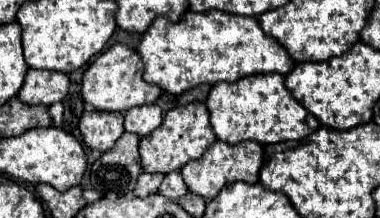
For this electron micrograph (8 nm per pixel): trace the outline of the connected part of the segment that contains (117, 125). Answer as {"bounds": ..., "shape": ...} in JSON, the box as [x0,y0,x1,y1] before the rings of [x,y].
{"bounds":[79,110,123,152],"shape":[[[85,110],[79,122],[79,132],[87,148],[107,152],[123,130],[123,114],[119,112],[97,112]]]}

